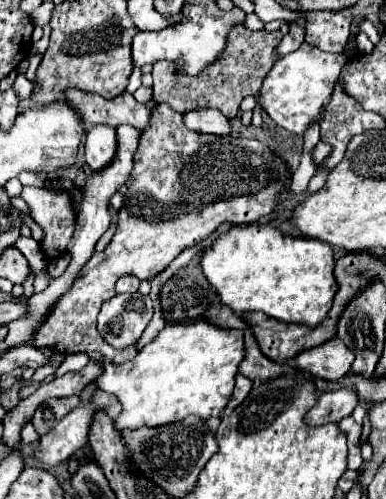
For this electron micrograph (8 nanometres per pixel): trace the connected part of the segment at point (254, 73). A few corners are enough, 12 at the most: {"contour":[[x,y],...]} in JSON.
{"contour":[[228,31],[220,61],[190,77],[152,69],[154,101],[234,119],[276,61],[280,31]]}

